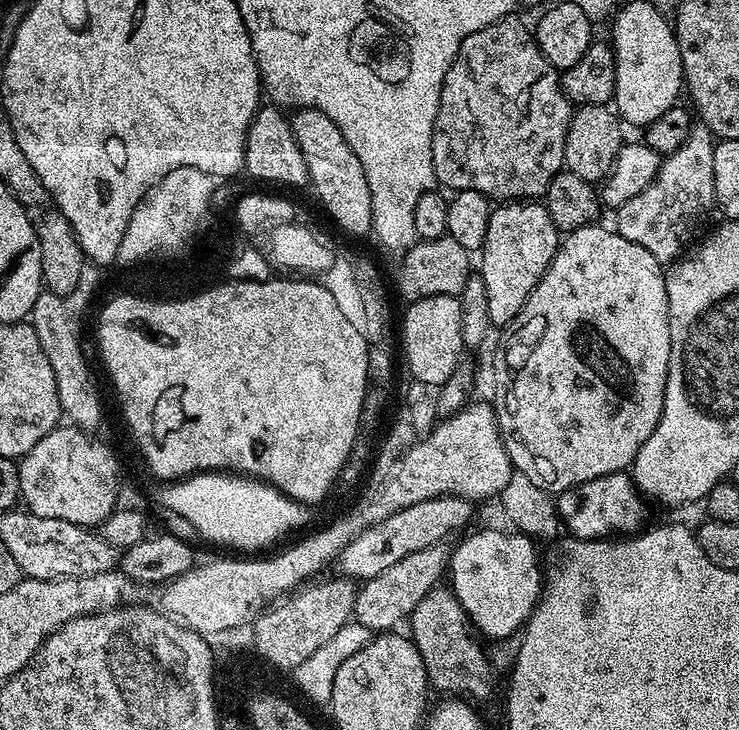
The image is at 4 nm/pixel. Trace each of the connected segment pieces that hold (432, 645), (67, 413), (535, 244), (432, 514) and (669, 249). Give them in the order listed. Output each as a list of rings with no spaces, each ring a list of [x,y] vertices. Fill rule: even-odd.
[[[451,587],[431,588],[414,606],[410,617],[410,639],[416,644],[418,654],[426,666],[428,683],[448,698],[463,698],[469,702],[488,700],[492,696],[492,664],[484,653],[484,648],[472,637],[473,625],[470,623],[464,607],[452,592]]]
[[[42,290],[34,302],[30,313],[30,323],[34,334],[38,334],[38,342],[42,342],[42,350],[50,362],[50,370],[54,370],[54,382],[58,386],[58,402],[60,411],[69,425],[81,430],[93,430],[100,424],[100,392],[96,389],[96,380],[88,369],[88,360],[80,349],[80,340],[76,337],[74,319],[65,297]]]
[[[504,202],[492,208],[490,226],[486,226],[486,242],[478,256],[478,274],[486,286],[486,298],[490,310],[490,322],[494,326],[507,326],[520,313],[526,298],[538,286],[542,274],[550,266],[554,254],[560,248],[562,233],[554,226],[548,209],[540,202]]]
[[[439,496],[390,514],[390,518],[378,522],[362,534],[353,536],[352,541],[344,547],[338,557],[338,564],[344,567],[343,575],[353,582],[363,582],[382,574],[382,570],[390,570],[394,562],[402,562],[402,558],[418,550],[444,544],[447,536],[465,531],[463,528],[472,516],[472,508],[473,505],[460,496]]]
[[[693,123],[686,142],[682,142],[678,150],[661,159],[654,182],[650,182],[646,190],[634,194],[634,198],[630,198],[621,208],[615,209],[615,231],[620,232],[622,238],[630,238],[630,242],[638,242],[638,246],[650,250],[650,254],[654,254],[654,258],[661,266],[671,265],[681,259],[685,249],[697,239],[696,231],[703,226],[708,211],[713,211],[716,202],[714,194],[716,145],[717,141],[712,131],[705,124]]]

